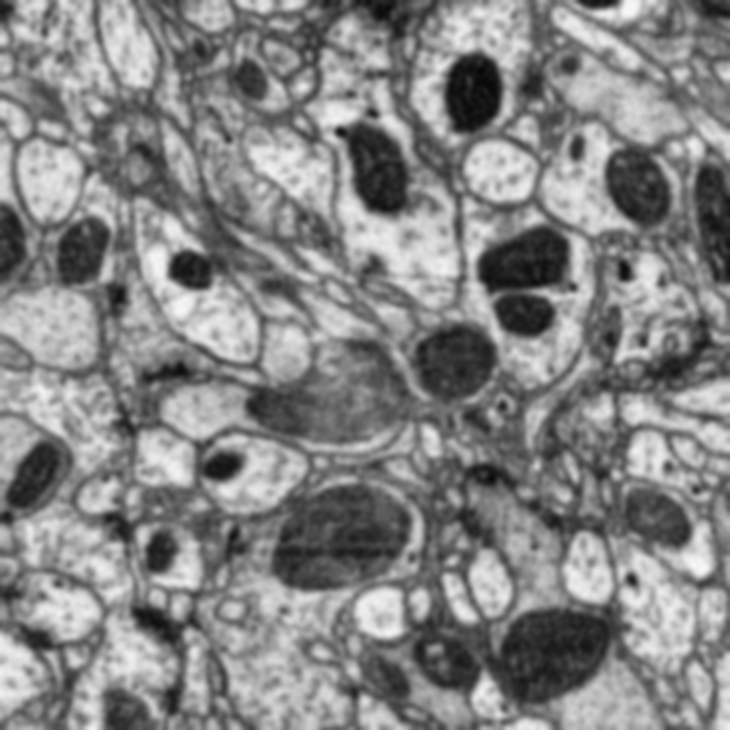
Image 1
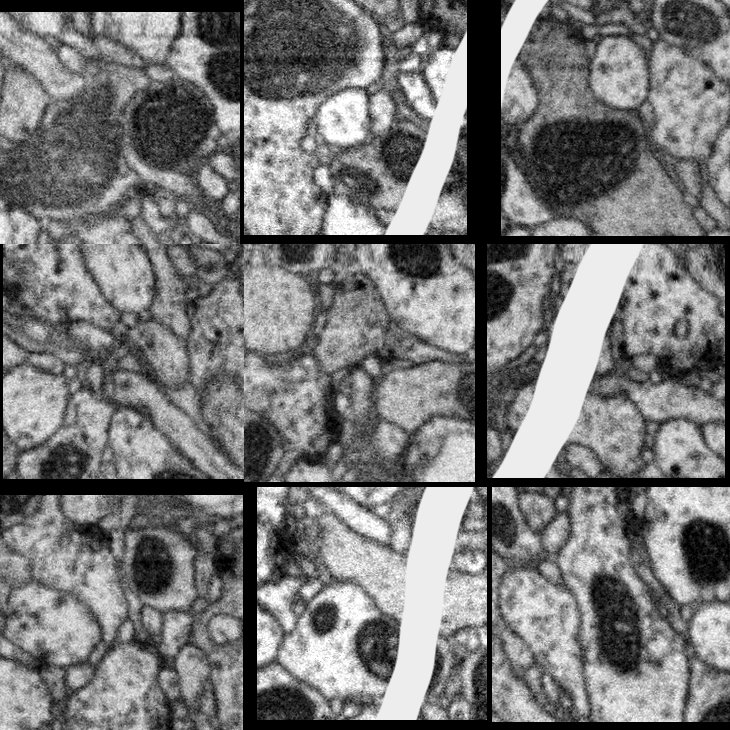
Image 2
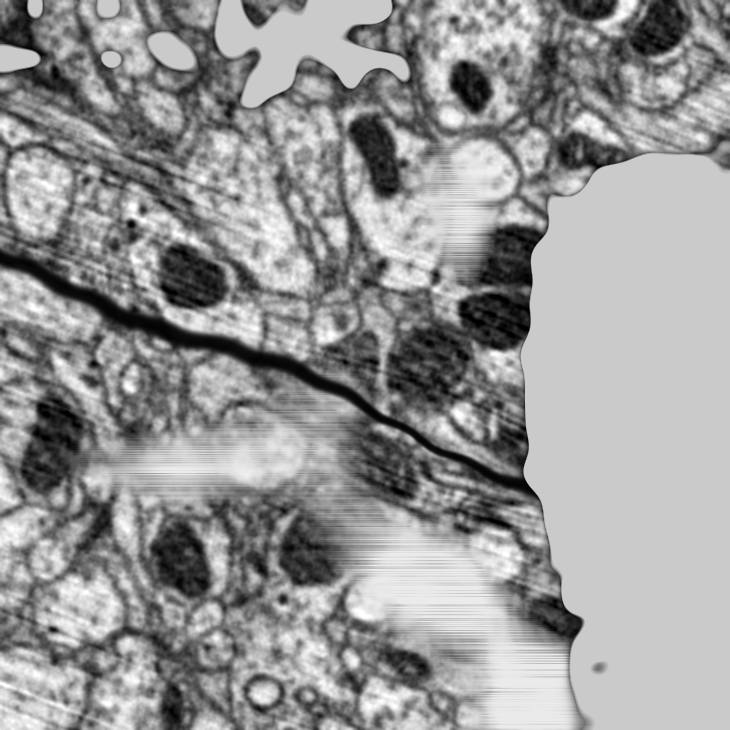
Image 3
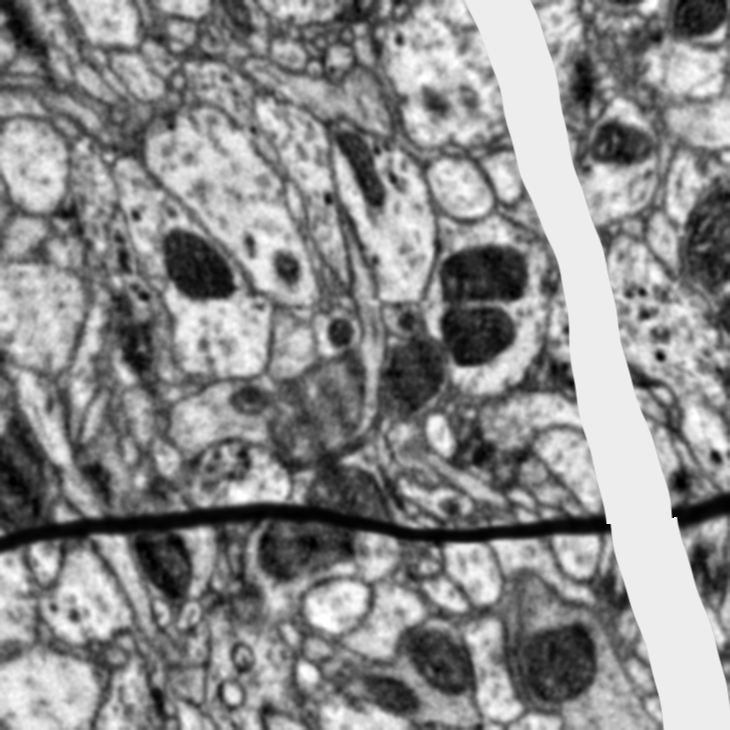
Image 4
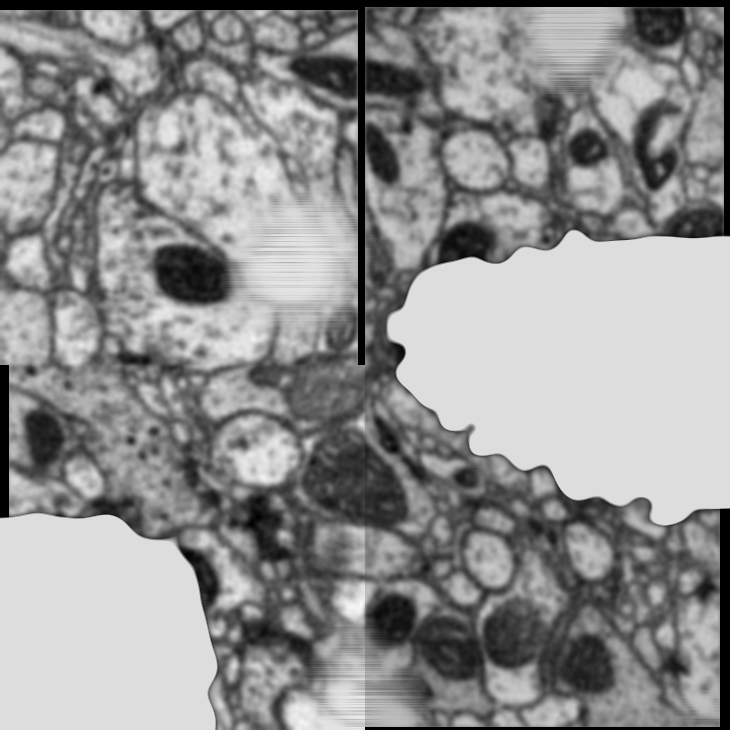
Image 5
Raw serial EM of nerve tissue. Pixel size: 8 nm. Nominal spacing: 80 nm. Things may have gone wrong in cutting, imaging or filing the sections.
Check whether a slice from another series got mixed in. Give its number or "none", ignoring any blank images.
none

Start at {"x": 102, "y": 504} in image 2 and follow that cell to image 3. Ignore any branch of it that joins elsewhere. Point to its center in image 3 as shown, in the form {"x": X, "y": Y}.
{"x": 99, "y": 479}

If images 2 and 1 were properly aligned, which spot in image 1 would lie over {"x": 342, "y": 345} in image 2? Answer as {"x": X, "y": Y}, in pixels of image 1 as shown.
{"x": 130, "y": 360}

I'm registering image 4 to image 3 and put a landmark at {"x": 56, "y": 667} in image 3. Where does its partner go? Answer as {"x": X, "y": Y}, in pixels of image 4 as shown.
{"x": 65, "y": 668}

